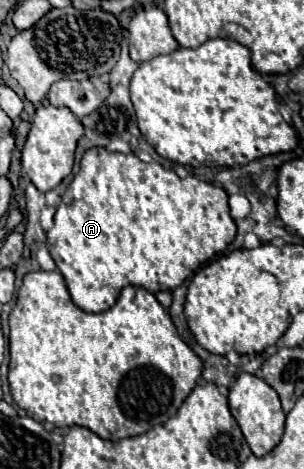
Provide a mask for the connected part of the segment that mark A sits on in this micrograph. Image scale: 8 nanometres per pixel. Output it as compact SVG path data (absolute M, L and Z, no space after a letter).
M88 149L80 171L74 175L54 215L54 227L46 233L46 247L66 279L72 301L90 313L108 311L120 291L128 285L144 287L150 293L174 291L200 265L226 251L236 237L236 223L230 217L228 193L194 175L184 179L160 163L144 163L134 153L110 153L106 149Z

